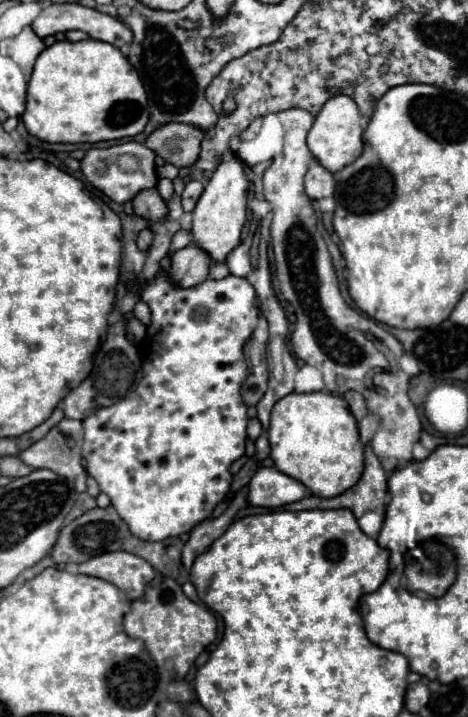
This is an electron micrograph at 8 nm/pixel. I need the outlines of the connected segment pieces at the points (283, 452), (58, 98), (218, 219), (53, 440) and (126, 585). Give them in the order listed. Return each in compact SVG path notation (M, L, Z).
M326 392L284 396L274 404L267 437L274 466L302 482L314 496L334 498L360 480L364 446L358 436L358 422L342 396Z
M64 40L38 56L28 82L26 112L22 116L32 136L64 144L120 140L140 134L148 118L150 110L142 80L116 46L100 40Z
M238 158L224 160L212 174L204 188L194 212L192 212L192 244L200 246L214 264L220 264L240 244L242 226L246 222L246 198L248 198L248 176L244 164Z
M64 418L42 440L18 454L30 468L48 468L74 482L78 492L86 492L86 472L82 476L82 422Z
M124 550L90 558L88 562L78 564L78 572L86 576L102 578L118 586L122 592L128 594L130 600L140 598L144 594L146 584L156 574L156 570L144 558Z

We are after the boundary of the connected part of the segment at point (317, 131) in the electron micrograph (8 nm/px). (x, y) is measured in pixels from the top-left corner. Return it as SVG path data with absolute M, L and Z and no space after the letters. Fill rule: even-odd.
M338 94L322 106L320 114L316 116L316 120L308 132L308 148L314 154L314 158L332 174L342 170L344 166L352 164L362 154L360 112L358 112L356 102L352 102L352 98Z

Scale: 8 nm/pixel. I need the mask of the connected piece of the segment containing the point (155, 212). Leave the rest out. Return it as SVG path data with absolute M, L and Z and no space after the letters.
M142 190L132 200L136 216L142 216L152 222L162 222L168 216L168 206L156 190Z

